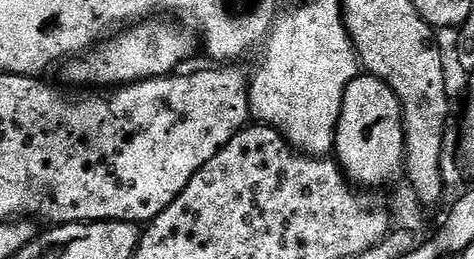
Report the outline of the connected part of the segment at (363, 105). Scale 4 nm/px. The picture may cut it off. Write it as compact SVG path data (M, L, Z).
M362 73L351 80L343 96L337 125L336 161L358 187L377 188L373 186L402 177L405 153L405 121L395 92L383 80Z

